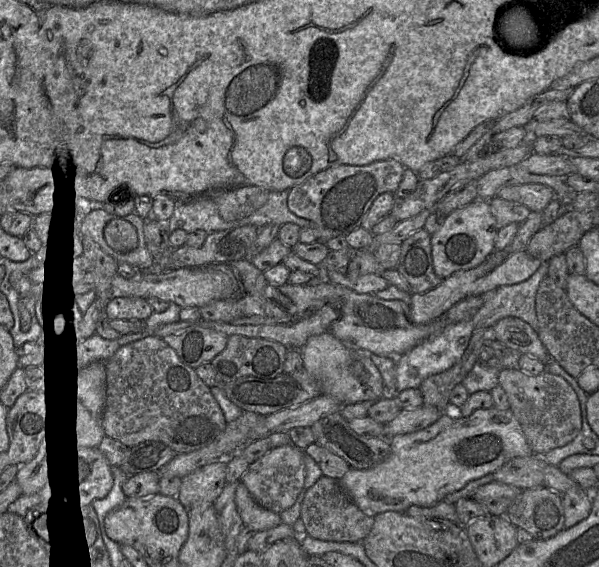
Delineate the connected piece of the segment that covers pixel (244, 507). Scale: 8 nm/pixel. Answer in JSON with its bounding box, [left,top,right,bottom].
[235,481,282,532]

